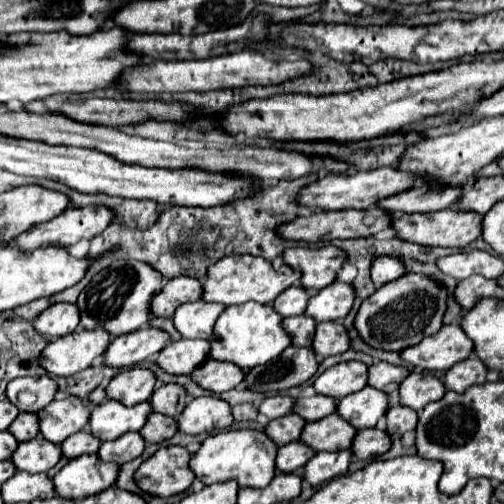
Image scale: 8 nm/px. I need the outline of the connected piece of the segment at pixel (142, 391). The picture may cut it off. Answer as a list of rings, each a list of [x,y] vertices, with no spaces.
[[[138,367],[124,369],[110,379],[106,387],[106,395],[114,401],[120,401],[132,407],[150,399],[154,391],[154,383],[156,383],[156,377],[148,369],[138,369]]]

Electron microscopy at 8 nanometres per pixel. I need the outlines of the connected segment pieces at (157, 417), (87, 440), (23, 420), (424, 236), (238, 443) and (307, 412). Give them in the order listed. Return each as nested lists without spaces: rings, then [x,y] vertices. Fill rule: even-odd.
[[[150,413],[144,427],[140,429],[140,435],[144,437],[146,443],[162,443],[170,439],[176,431],[178,431],[176,419],[160,415],[160,413]]]
[[[88,431],[74,433],[72,437],[68,437],[68,441],[60,445],[62,457],[68,457],[68,459],[76,459],[84,453],[96,453],[98,447],[100,447],[100,441],[96,441],[96,437],[90,437]]]
[[[20,413],[12,421],[8,431],[16,437],[16,441],[30,441],[30,439],[34,439],[38,435],[36,421],[38,421],[38,417],[34,413]]]
[[[454,207],[434,211],[434,213],[412,213],[412,215],[392,215],[390,227],[396,231],[396,237],[402,241],[418,243],[424,247],[466,247],[476,237],[480,237],[480,221],[478,213],[458,213]]]
[[[240,429],[240,431],[222,431],[204,439],[200,449],[190,459],[190,469],[194,471],[196,479],[204,485],[222,483],[222,481],[238,481],[240,487],[264,487],[274,477],[274,459],[276,459],[276,445],[264,437],[264,431],[254,429]]]
[[[314,395],[314,397],[300,397],[296,399],[292,413],[300,415],[304,421],[320,421],[322,417],[328,417],[336,409],[336,399],[324,397],[324,395]]]

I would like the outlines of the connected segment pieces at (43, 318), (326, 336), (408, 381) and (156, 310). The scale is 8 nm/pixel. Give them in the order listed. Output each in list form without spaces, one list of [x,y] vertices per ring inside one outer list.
[[[54,303],[44,309],[34,321],[32,327],[42,337],[64,337],[72,333],[80,323],[80,311],[72,303]]]
[[[338,321],[332,323],[320,323],[316,325],[316,335],[312,341],[312,351],[320,357],[330,357],[330,355],[340,355],[348,351],[350,339],[346,333],[346,327]]]
[[[412,371],[402,383],[400,383],[400,405],[410,407],[414,411],[422,411],[428,403],[438,401],[444,397],[446,387],[444,383],[434,377],[430,371]]]
[[[194,277],[170,279],[158,295],[152,297],[150,313],[154,317],[172,317],[178,305],[200,299],[200,281]]]

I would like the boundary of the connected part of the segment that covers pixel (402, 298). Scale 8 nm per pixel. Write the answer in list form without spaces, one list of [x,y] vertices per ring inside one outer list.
[[[408,273],[398,277],[396,281],[382,285],[368,299],[364,299],[356,313],[354,327],[360,339],[364,339],[364,343],[368,343],[370,347],[400,351],[404,349],[404,345],[416,345],[416,341],[422,341],[442,327],[446,299],[448,293],[438,283],[424,275]]]

